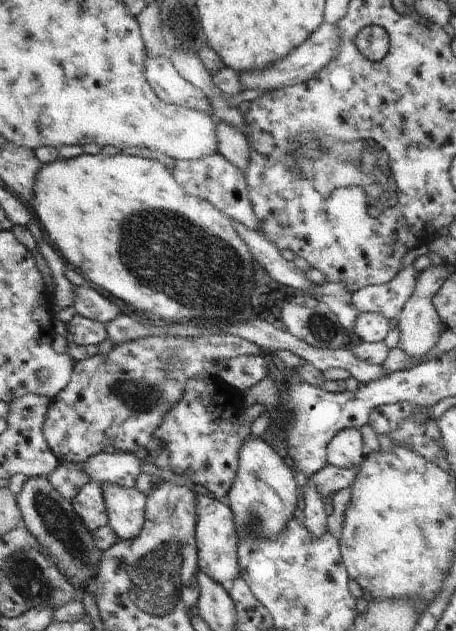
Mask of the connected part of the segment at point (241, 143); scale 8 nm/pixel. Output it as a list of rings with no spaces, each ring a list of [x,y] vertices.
[[[218,123],[216,129],[218,129],[218,155],[222,155],[232,167],[244,173],[250,157],[248,141],[224,123]]]

